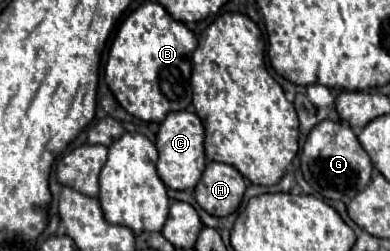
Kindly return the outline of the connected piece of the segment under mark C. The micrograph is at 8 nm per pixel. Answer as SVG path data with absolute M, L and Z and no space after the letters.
M175 111L165 117L159 125L159 133L155 139L155 147L159 151L157 159L157 175L169 189L193 189L205 169L205 153L203 153L203 137L205 129L199 117L193 111Z

